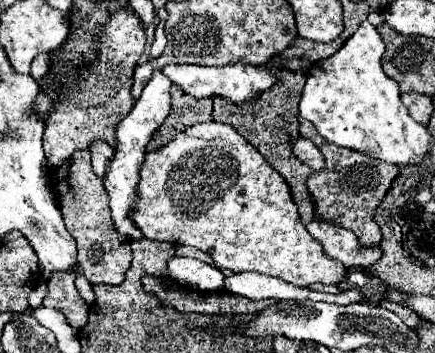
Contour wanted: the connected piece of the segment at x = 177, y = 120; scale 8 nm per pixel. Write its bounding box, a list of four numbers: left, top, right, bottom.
[146,86,212,150]

